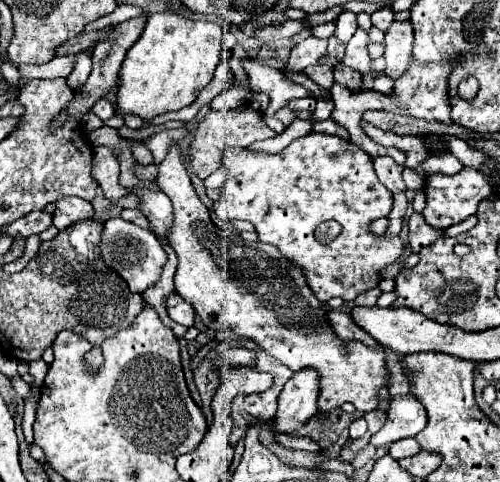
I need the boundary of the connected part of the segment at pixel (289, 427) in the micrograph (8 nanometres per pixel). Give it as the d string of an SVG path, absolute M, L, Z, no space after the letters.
M313 369L297 371L279 393L279 407L273 421L275 433L293 435L317 411L317 395L319 395L319 373Z

